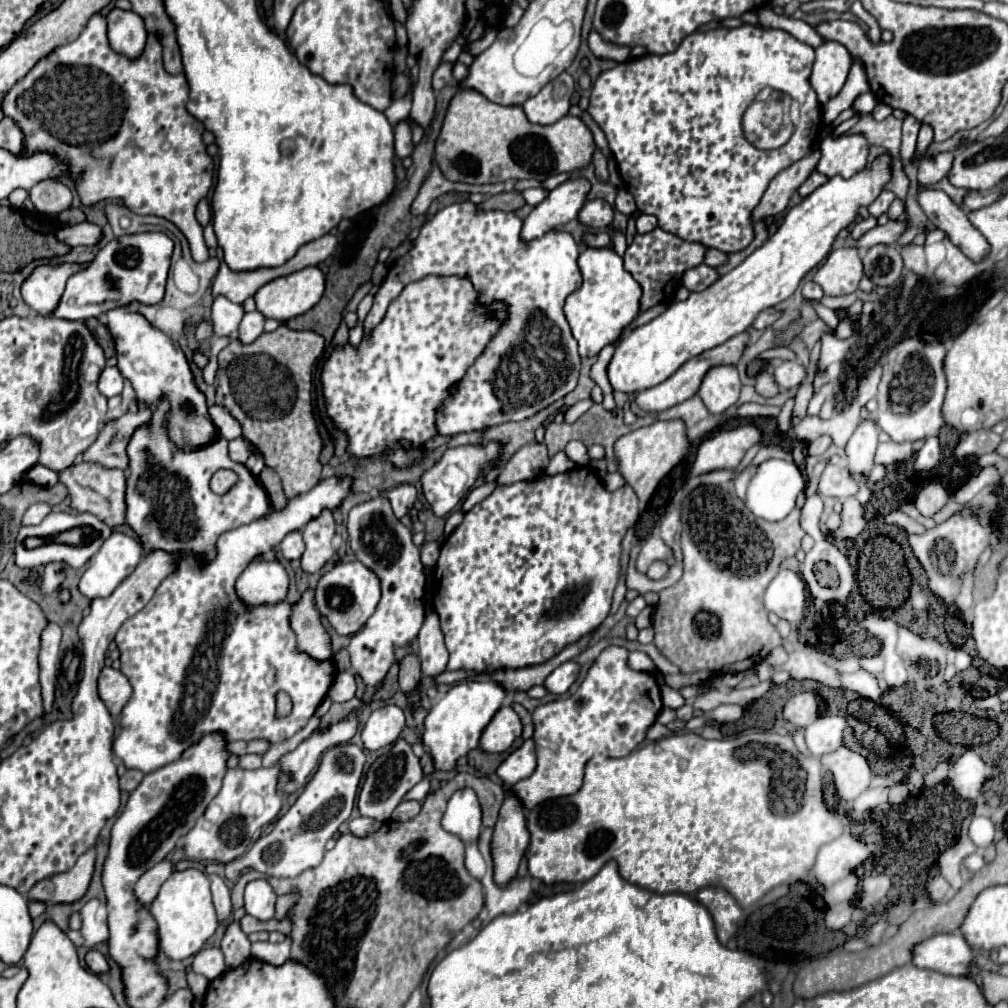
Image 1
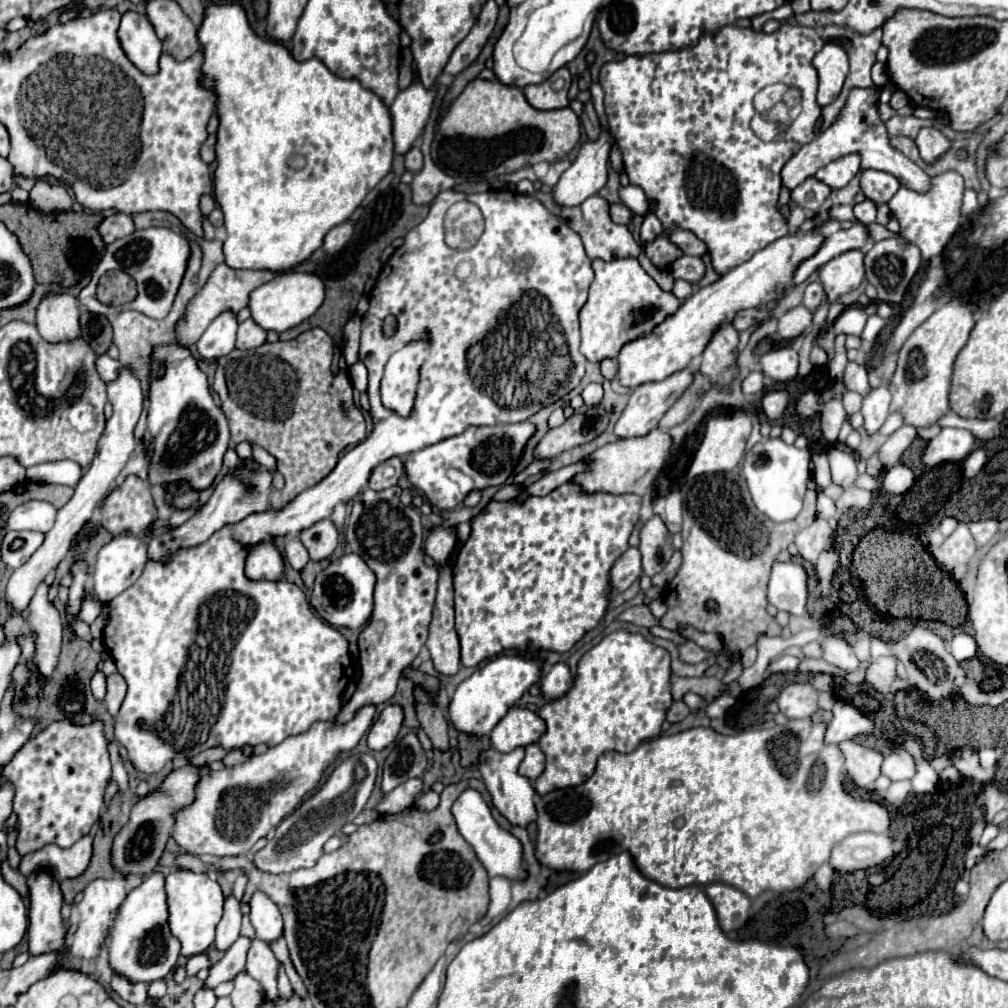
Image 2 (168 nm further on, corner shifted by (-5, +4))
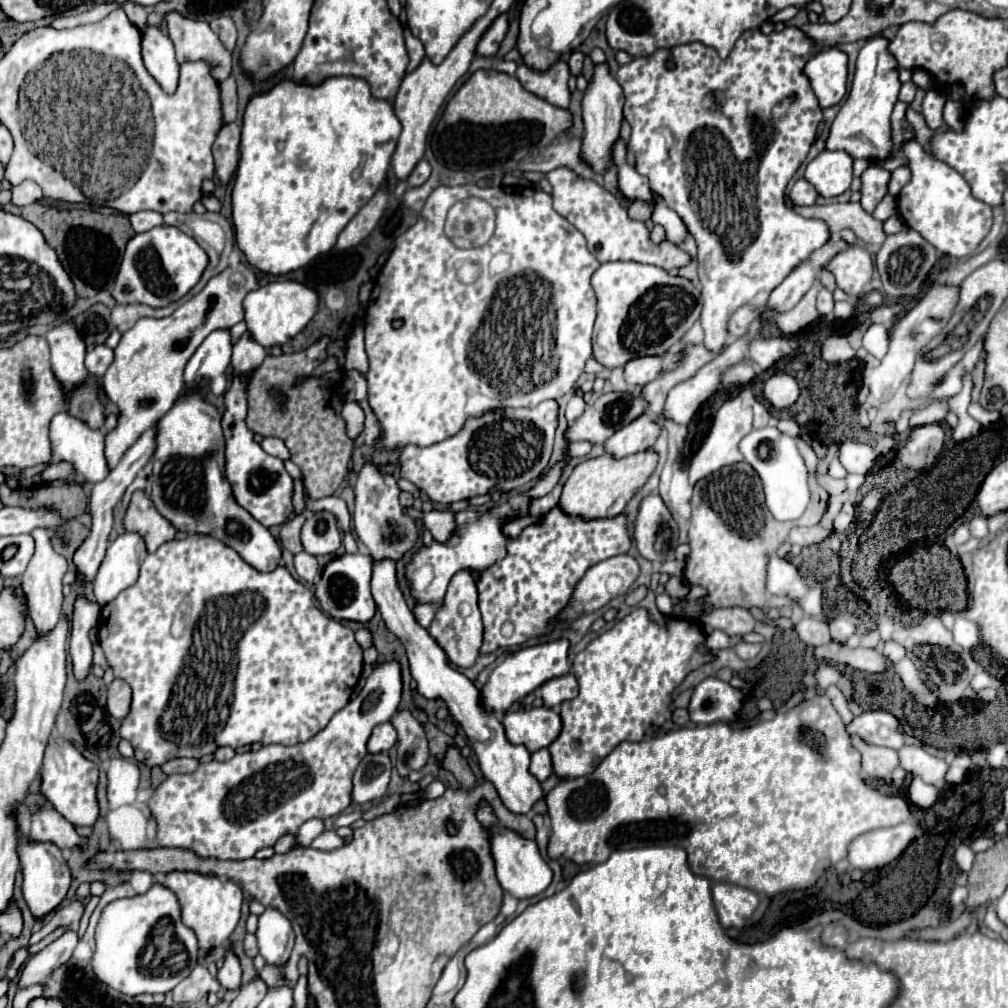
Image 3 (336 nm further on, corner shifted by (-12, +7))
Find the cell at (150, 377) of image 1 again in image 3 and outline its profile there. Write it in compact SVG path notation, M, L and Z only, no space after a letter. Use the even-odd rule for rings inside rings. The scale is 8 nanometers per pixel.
M196 390L196 394L178 400L158 422L150 500L176 530L214 534L216 540L234 548L250 566L260 572L270 572L280 564L280 546L268 528L256 522L232 496L232 486L224 478L224 436L220 418L220 412L204 402L202 394Z

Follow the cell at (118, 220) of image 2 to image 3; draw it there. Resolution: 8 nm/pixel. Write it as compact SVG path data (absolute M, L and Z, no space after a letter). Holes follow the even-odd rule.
M138 212L138 214L132 214L130 222L132 222L132 228L136 232L148 232L148 230L152 230L156 226L164 226L162 214L158 214L158 212Z

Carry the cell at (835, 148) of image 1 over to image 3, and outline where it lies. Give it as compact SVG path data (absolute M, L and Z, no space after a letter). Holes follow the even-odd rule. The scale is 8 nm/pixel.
M822 150L808 164L804 178L824 198L840 196L852 182L852 156L842 150Z

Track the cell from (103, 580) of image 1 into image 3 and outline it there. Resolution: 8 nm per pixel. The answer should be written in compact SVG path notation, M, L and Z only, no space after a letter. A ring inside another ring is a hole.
M126 532L118 536L106 552L100 570L94 578L94 596L100 606L114 600L122 590L130 588L140 572L140 564L146 558L146 546L140 534Z

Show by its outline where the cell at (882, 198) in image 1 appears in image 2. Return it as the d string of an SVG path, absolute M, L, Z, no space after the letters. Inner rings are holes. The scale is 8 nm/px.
M867 169L867 171L861 173L861 191L875 205L887 203L897 193L899 187L901 187L901 183L893 175L885 173L885 171Z

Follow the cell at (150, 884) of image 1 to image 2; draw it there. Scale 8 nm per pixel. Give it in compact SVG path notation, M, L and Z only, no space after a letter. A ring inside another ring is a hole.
M161 871L151 873L139 887L127 893L117 921L107 937L109 965L125 975L129 981L151 983L169 975L179 957L179 941L173 939L167 927L167 903L165 903L165 875Z

